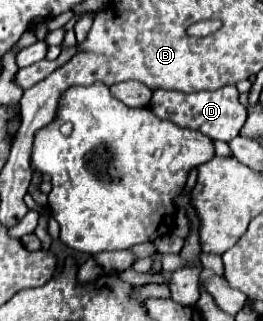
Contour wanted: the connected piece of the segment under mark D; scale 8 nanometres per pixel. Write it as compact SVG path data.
M226 85L216 91L198 91L198 93L184 93L184 91L166 91L156 89L150 99L150 111L166 121L176 123L178 127L186 127L192 131L200 131L202 135L208 135L210 139L228 141L234 139L240 129L246 123L246 107L238 101L238 89L236 85Z

